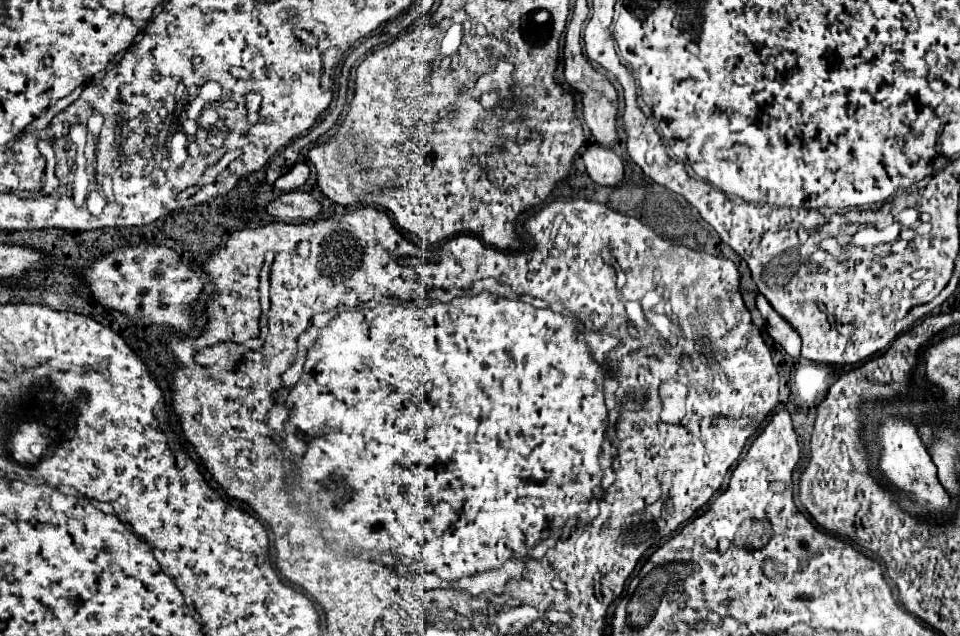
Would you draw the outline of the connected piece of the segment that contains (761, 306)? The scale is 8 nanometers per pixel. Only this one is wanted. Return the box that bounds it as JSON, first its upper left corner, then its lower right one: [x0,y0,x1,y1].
[757,295,801,357]

